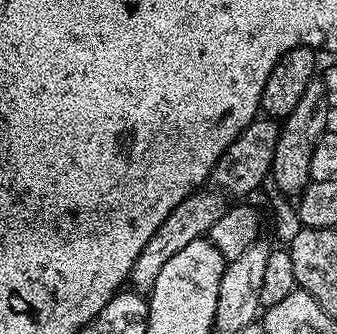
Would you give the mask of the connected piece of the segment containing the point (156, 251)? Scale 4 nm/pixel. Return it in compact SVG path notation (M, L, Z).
M199 190L193 192L188 198L184 198L184 202L180 202L180 206L176 206L172 210L172 214L168 214L168 218L164 218L164 222L160 222L160 230L156 230L156 234L152 234L152 238L148 238L148 246L144 246L144 250L140 250L140 258L136 258L130 271L128 284L133 291L148 294L152 290L164 262L168 262L168 258L180 254L180 250L184 250L184 246L188 246L188 242L203 239L210 233L215 222L220 219L220 214L226 212L227 197L218 190L206 191Z

